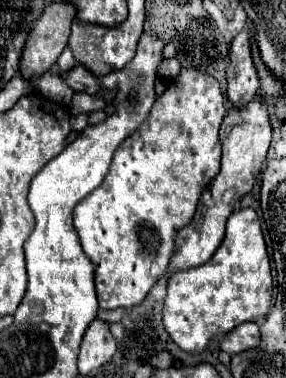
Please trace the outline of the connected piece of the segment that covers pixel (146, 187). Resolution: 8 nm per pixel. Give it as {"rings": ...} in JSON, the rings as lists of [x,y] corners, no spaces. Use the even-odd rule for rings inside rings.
{"rings":[[[181,68],[181,74],[175,80],[169,80],[165,94],[155,100],[151,114],[141,128],[115,150],[111,170],[103,184],[77,204],[73,222],[81,238],[83,252],[95,266],[95,288],[103,310],[139,304],[151,286],[165,274],[173,256],[175,236],[183,228],[183,220],[187,222],[193,218],[203,186],[207,186],[213,174],[217,174],[221,160],[219,126],[225,112],[219,82],[205,72]]]}

